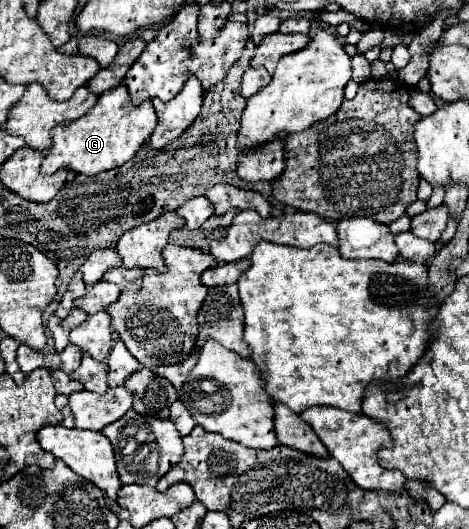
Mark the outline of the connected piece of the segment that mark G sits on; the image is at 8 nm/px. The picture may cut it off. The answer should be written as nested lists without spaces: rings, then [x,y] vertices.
[[[121,83],[101,93],[97,105],[89,113],[85,113],[81,119],[59,123],[51,131],[53,145],[45,153],[45,159],[41,163],[41,173],[51,175],[57,169],[67,167],[83,175],[97,175],[101,171],[121,167],[149,139],[155,125],[157,125],[157,115],[153,111],[151,101],[133,105],[129,99],[129,89]]]

